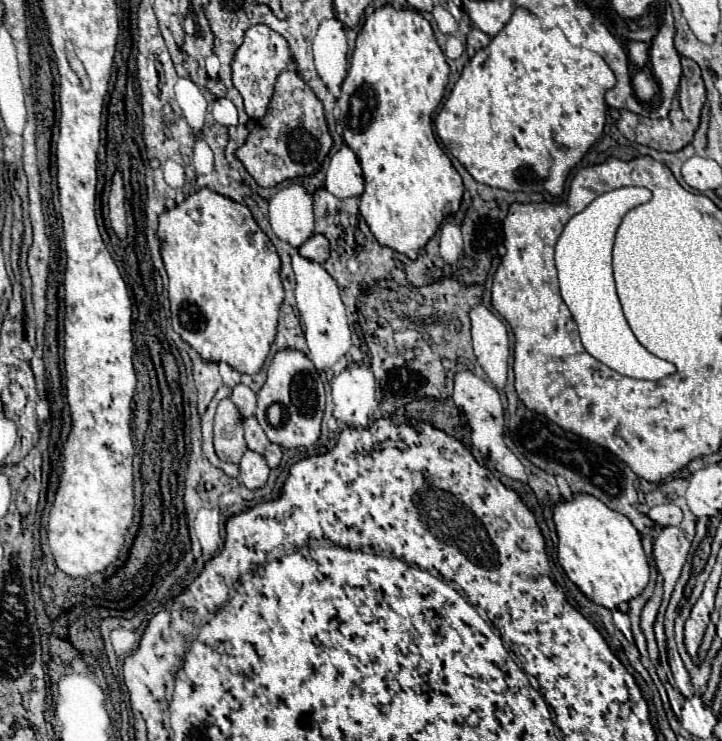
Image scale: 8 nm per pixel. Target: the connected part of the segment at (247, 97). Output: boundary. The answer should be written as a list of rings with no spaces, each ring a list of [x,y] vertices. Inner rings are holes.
[[[255,24],[245,32],[243,44],[239,46],[235,58],[233,58],[233,86],[241,92],[245,102],[245,112],[251,120],[259,120],[267,112],[269,98],[273,94],[275,78],[281,70],[287,68],[287,62],[291,58],[289,46],[281,34],[271,30],[265,24]]]

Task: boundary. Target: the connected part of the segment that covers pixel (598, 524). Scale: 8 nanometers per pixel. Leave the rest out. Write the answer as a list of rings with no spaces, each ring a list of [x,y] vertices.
[[[575,494],[571,502],[555,506],[553,522],[559,536],[559,564],[591,602],[613,610],[621,602],[629,602],[643,594],[649,582],[649,564],[641,546],[641,536],[629,518],[609,510],[601,500],[589,494]]]

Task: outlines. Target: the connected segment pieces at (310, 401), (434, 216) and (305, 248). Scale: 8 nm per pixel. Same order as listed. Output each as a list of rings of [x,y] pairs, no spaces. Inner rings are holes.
[[[295,348],[279,350],[267,370],[267,380],[257,394],[257,420],[271,442],[279,444],[281,448],[295,448],[295,446],[311,446],[317,442],[321,434],[321,418],[325,410],[325,388],[321,376],[315,370],[315,364]],[[271,404],[279,404],[283,410],[283,418],[277,426],[271,426],[267,420],[267,408]]]
[[[385,4],[367,16],[357,36],[347,76],[341,84],[341,96],[337,98],[337,118],[343,126],[343,140],[357,154],[363,168],[365,190],[359,202],[361,216],[379,244],[403,252],[409,258],[417,258],[417,250],[433,238],[443,218],[459,210],[463,196],[461,176],[437,144],[431,126],[431,114],[443,98],[447,80],[449,66],[435,40],[431,24],[417,10]]]
[[[313,234],[305,244],[299,246],[299,254],[303,258],[323,264],[329,258],[329,240],[323,234]]]

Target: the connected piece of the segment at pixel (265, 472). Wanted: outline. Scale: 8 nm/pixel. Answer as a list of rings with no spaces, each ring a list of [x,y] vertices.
[[[245,448],[243,452],[239,468],[241,468],[241,482],[251,490],[261,488],[267,482],[271,470],[259,452],[253,452],[249,448]]]

